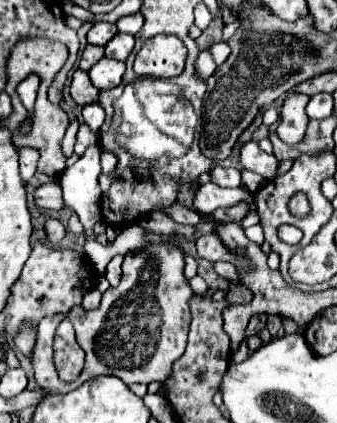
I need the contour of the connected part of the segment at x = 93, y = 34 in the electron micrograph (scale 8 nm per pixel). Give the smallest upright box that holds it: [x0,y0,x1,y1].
[88,22,116,46]

